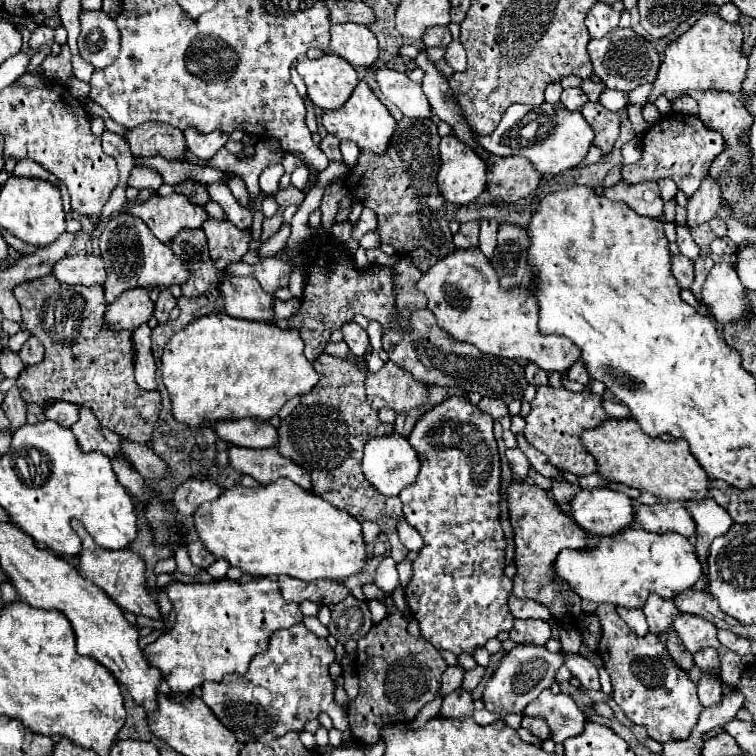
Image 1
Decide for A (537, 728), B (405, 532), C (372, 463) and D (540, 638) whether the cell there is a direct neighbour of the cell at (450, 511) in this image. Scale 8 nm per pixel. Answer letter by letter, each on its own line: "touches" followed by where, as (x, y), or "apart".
A: apart
B: touches (415, 530)
C: touches (419, 462)
D: touches (512, 625)

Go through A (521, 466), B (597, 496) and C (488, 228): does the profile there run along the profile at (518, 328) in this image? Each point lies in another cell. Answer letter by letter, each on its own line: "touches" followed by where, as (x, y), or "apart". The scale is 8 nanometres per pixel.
A: apart
B: apart
C: touches (483, 253)

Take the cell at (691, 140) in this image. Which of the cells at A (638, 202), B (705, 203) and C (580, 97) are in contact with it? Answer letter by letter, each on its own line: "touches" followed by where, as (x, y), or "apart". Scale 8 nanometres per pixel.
A: touches (639, 182)
B: touches (699, 186)
C: apart

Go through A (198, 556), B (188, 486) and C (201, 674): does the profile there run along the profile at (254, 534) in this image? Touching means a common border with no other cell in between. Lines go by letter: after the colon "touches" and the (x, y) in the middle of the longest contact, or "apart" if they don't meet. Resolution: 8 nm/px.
A: touches (206, 549)
B: touches (207, 501)
C: touches (266, 576)

